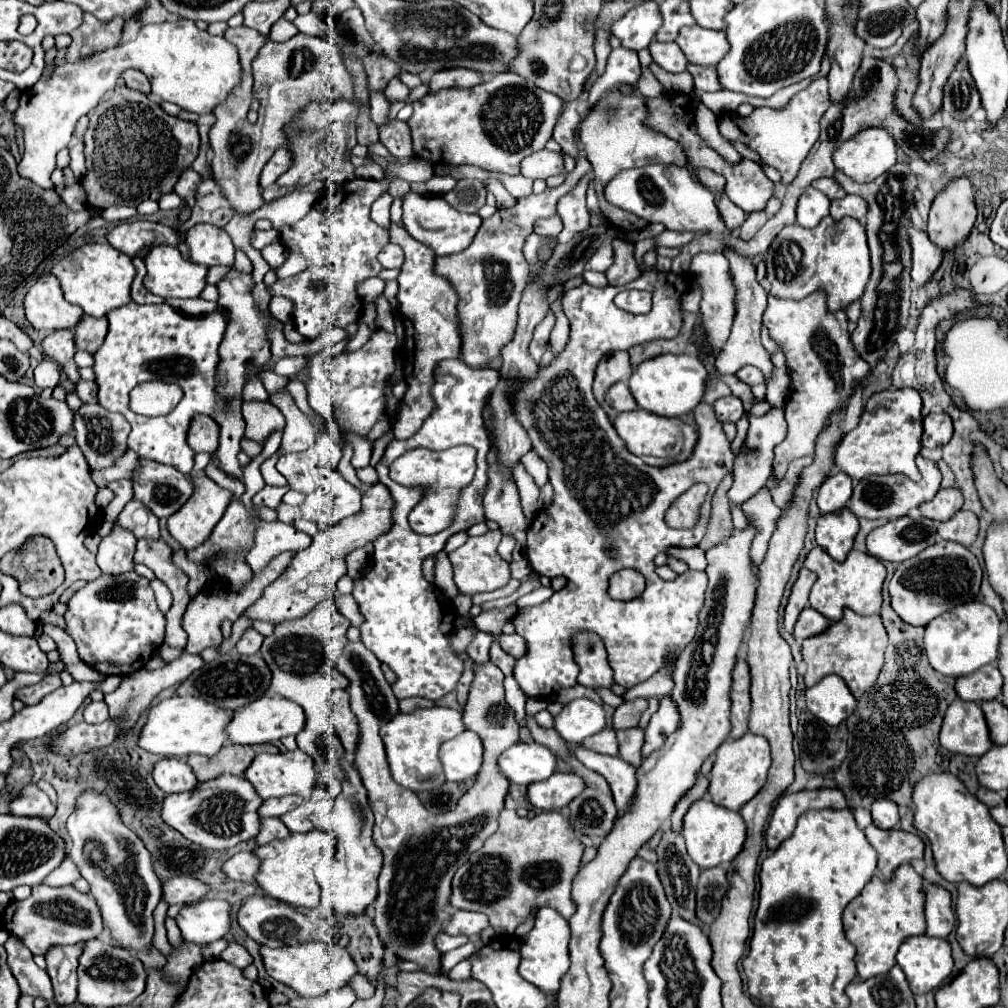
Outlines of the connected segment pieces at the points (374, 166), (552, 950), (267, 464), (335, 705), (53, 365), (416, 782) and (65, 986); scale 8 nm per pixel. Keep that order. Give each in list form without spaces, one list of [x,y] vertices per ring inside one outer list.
[[[367,154],[367,164],[359,166],[359,168],[355,170],[355,176],[359,176],[359,178],[383,178],[383,170],[381,170],[381,166]]]
[[[553,908],[539,910],[535,916],[535,926],[527,934],[521,946],[523,960],[519,966],[519,974],[549,994],[557,992],[561,978],[569,970],[569,938],[571,938],[571,932],[569,932],[567,920],[557,910]]]
[[[275,452],[261,464],[261,476],[263,476],[265,484],[269,484],[269,486],[287,486],[287,480],[275,468],[275,464],[280,456],[278,453]]]
[[[335,690],[331,694],[329,706],[331,706],[331,724],[337,736],[341,738],[341,744],[345,746],[345,750],[353,752],[357,748],[359,730],[357,730],[357,718],[349,708],[349,694],[345,690]]]
[[[41,360],[35,368],[35,384],[39,388],[55,388],[59,382],[59,364],[55,360]]]
[[[433,706],[415,710],[413,714],[397,714],[391,722],[381,728],[381,738],[387,750],[387,760],[391,766],[393,780],[413,792],[435,790],[443,786],[445,774],[439,762],[439,748],[443,742],[465,732],[465,724],[461,720],[461,712],[447,706]]]
[[[83,942],[71,946],[51,946],[45,954],[47,974],[53,982],[53,1000],[59,1006],[69,1006],[77,998],[77,966],[83,946]]]

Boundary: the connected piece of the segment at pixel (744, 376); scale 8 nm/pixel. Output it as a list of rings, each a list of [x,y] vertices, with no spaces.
[[[745,366],[745,368],[741,368],[741,370],[737,372],[737,376],[739,376],[743,382],[747,382],[749,386],[765,382],[763,372],[759,372],[759,370],[753,368],[753,366]]]

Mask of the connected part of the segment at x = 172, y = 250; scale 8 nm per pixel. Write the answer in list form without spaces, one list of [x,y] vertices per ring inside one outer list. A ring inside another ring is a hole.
[[[157,246],[145,258],[145,288],[161,298],[199,298],[205,288],[207,268],[185,260],[177,246]]]

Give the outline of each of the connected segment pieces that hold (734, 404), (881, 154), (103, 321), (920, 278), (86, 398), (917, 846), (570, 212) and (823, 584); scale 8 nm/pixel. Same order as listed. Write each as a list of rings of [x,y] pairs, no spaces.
[[[729,394],[725,398],[717,398],[713,402],[713,410],[715,410],[715,416],[717,416],[717,420],[721,424],[737,422],[743,416],[743,412],[745,412],[743,410],[743,402],[737,396],[733,396],[733,394]]]
[[[881,126],[865,128],[833,152],[833,162],[855,182],[871,182],[897,162],[895,140]]]
[[[83,316],[75,328],[75,342],[79,350],[95,354],[107,336],[107,318]]]
[[[909,226],[907,230],[909,234],[909,246],[911,246],[911,280],[917,286],[923,286],[931,274],[939,268],[941,258],[943,258],[943,250],[933,244],[927,236],[925,230],[917,230],[913,226]]]
[[[77,382],[75,384],[75,390],[79,394],[79,398],[85,402],[85,404],[91,404],[91,402],[97,402],[97,384],[95,382]]]
[[[869,826],[865,830],[869,844],[877,850],[879,862],[875,875],[882,881],[893,878],[893,872],[901,864],[909,864],[913,858],[923,858],[923,840],[917,834],[903,830],[879,830],[877,826]]]
[[[589,174],[581,178],[581,182],[577,182],[577,186],[571,192],[567,192],[557,204],[557,214],[563,220],[559,242],[569,242],[575,234],[589,228],[589,210],[585,206],[585,192],[587,192],[589,180],[591,180]]]
[[[815,546],[805,560],[805,568],[813,570],[817,574],[817,582],[813,584],[811,596],[809,596],[809,604],[821,612],[825,618],[829,618],[831,622],[837,622],[843,618],[843,608],[851,608],[857,614],[863,616],[871,616],[871,614],[879,614],[881,604],[883,604],[883,596],[881,596],[881,586],[885,580],[885,566],[865,554],[865,552],[857,552],[851,550],[845,562],[835,562],[823,548]]]

